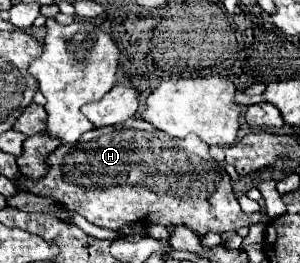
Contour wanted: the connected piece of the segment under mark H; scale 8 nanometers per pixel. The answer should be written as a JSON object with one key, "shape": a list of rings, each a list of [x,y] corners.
{"shape":[[[127,119],[117,127],[101,127],[83,133],[77,143],[59,145],[49,159],[45,159],[49,171],[41,179],[29,179],[17,173],[17,189],[33,195],[45,195],[65,203],[65,207],[83,215],[89,223],[121,231],[123,225],[141,221],[145,225],[187,225],[193,233],[205,235],[207,231],[225,233],[237,231],[241,227],[251,227],[253,223],[267,225],[271,219],[265,213],[247,215],[241,211],[237,197],[231,189],[231,177],[225,169],[213,161],[209,147],[193,135],[185,139],[173,139],[153,127],[143,119]]]}

